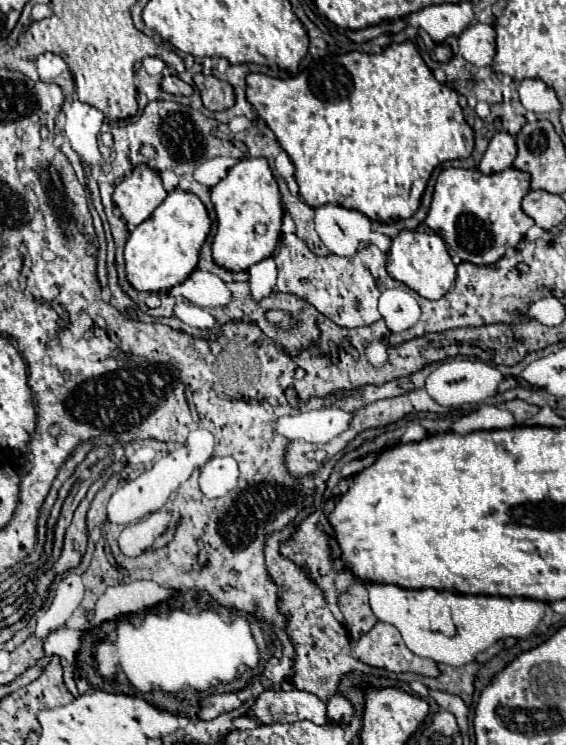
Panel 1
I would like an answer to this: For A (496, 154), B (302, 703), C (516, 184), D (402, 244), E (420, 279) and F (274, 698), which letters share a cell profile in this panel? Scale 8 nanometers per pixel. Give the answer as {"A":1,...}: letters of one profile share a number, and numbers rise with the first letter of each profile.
{"A":1,"B":2,"C":3,"D":4,"E":4,"F":2}

